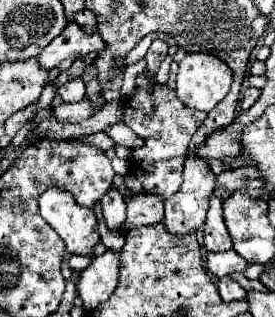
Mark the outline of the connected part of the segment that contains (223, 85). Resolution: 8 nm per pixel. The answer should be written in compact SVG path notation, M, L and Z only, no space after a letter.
M186 54L176 76L178 98L196 110L210 112L230 90L232 70L212 54Z

